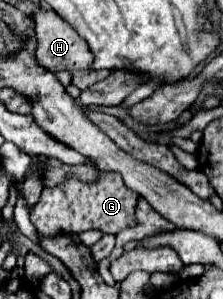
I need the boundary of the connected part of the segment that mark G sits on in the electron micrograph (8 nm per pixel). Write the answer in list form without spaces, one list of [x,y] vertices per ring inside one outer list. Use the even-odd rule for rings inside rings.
[[[98,171],[96,181],[80,181],[72,177],[52,189],[44,189],[40,201],[30,211],[30,221],[40,235],[52,237],[56,233],[78,233],[88,229],[102,229],[104,233],[118,233],[124,227],[130,227],[134,221],[134,209],[138,203],[138,193],[128,189],[116,171]]]

